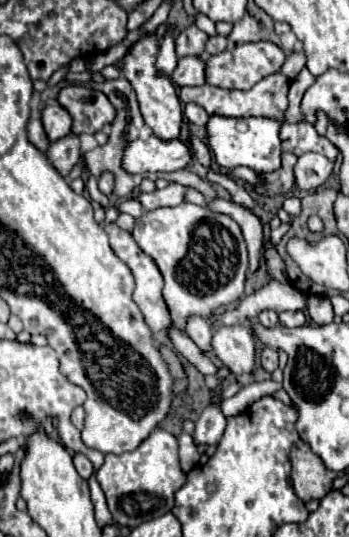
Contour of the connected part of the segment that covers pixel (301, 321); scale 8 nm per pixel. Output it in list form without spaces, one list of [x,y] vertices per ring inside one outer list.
[[[282,312],[280,314],[280,324],[288,326],[288,328],[296,328],[296,326],[304,326],[306,324],[306,316],[304,312]]]

